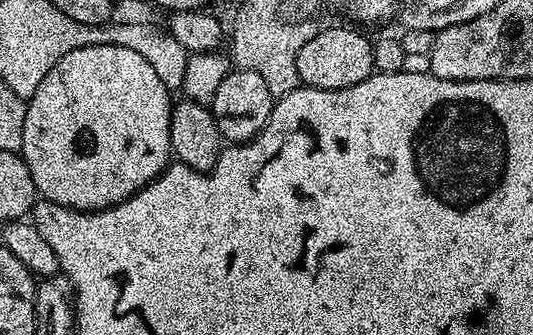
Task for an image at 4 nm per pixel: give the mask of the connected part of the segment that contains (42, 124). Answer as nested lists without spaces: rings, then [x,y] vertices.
[[[88,46],[76,48],[60,57],[59,62],[51,68],[41,80],[40,86],[26,103],[26,115],[24,116],[24,136],[21,148],[22,159],[28,164],[28,172],[32,172],[34,189],[47,202],[55,202],[66,206],[69,210],[105,210],[107,206],[115,206],[117,202],[132,197],[138,190],[153,182],[163,170],[166,169],[172,158],[169,138],[169,124],[172,109],[170,102],[171,91],[156,76],[155,69],[148,60],[129,48],[116,46]]]

